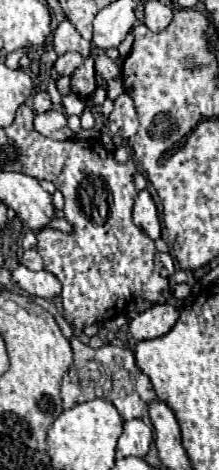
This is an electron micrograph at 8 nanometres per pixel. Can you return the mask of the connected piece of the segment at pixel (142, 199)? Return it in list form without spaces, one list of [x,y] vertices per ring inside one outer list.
[[[142,190],[134,202],[132,208],[132,216],[134,216],[134,224],[138,228],[142,228],[152,240],[160,238],[160,222],[158,222],[158,212],[156,206],[152,202],[152,196],[148,190]]]

